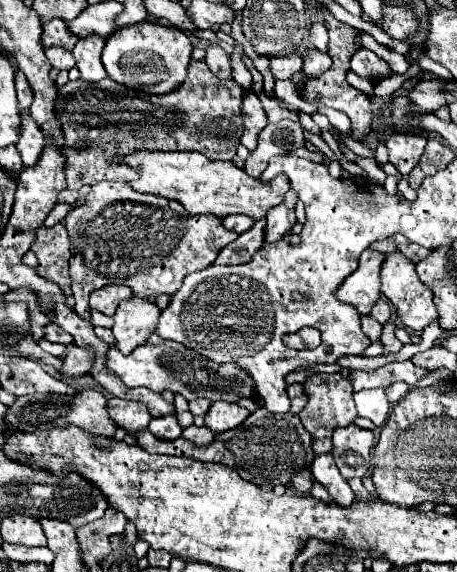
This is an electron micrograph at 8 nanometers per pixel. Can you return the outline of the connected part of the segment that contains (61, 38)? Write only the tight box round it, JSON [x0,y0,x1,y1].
[40,20,78,50]

